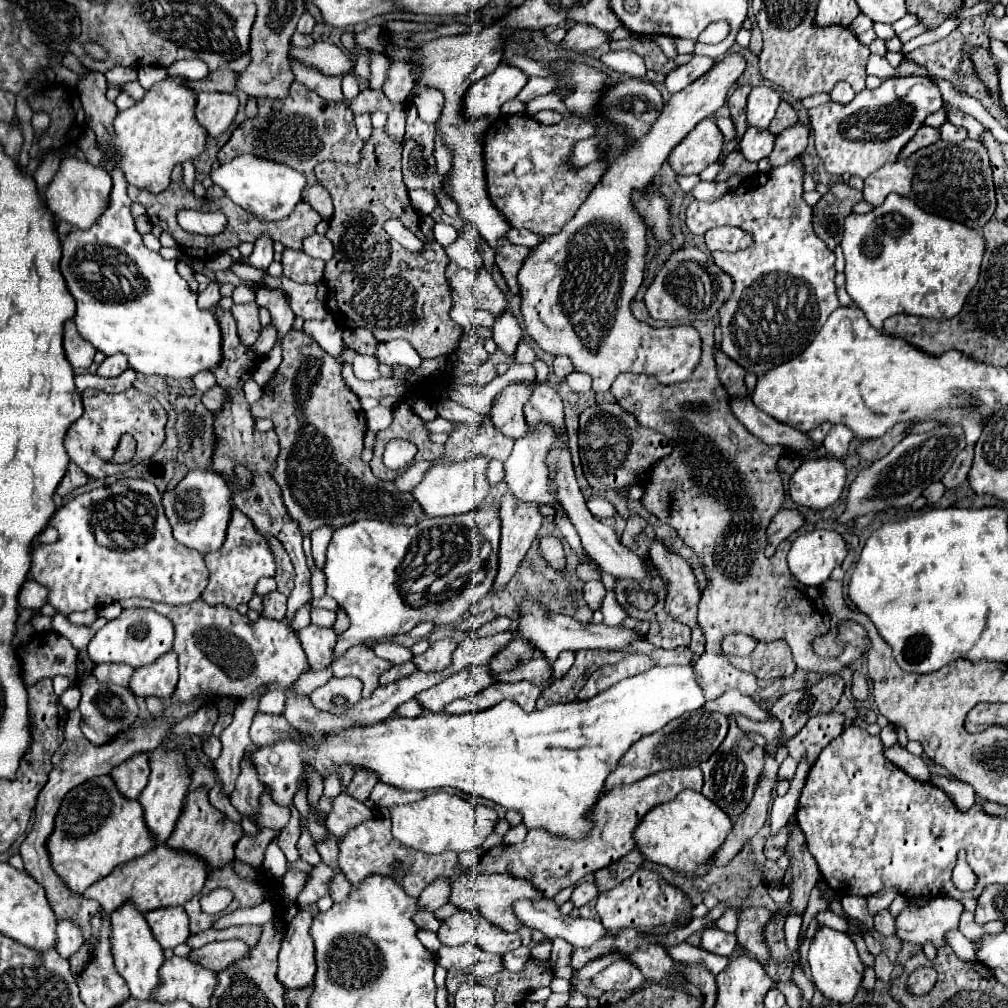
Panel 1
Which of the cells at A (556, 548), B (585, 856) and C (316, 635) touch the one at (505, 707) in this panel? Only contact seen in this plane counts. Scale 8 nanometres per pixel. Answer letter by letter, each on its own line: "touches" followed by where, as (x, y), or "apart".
A: apart
B: touches (568, 838)
C: apart

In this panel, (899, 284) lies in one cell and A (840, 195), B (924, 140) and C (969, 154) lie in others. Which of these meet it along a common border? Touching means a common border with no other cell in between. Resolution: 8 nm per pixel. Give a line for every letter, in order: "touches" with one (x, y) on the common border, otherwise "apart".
A: touches (843, 228)
B: apart
C: touches (926, 211)

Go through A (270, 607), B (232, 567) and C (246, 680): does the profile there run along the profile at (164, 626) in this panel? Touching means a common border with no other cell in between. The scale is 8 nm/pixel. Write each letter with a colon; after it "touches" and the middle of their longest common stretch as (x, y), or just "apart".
A: apart
B: apart
C: touches (158, 613)

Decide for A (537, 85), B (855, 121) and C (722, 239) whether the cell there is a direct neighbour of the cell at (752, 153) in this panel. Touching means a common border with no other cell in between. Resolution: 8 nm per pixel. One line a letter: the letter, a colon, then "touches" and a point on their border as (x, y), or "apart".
A: apart
B: apart
C: apart

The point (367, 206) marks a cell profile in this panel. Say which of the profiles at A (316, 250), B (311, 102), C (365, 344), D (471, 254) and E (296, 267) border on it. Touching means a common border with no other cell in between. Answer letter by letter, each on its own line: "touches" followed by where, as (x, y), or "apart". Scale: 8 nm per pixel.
A: touches (332, 245)
B: touches (322, 184)
C: touches (366, 329)
D: touches (446, 254)
E: touches (323, 270)

